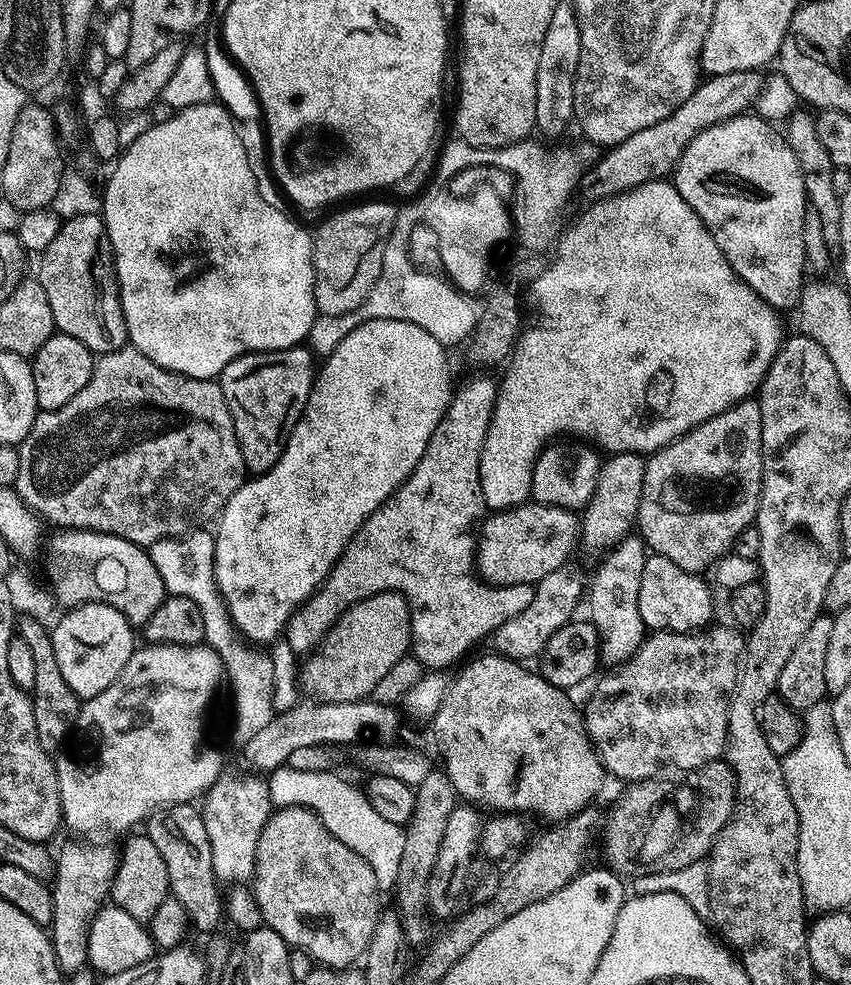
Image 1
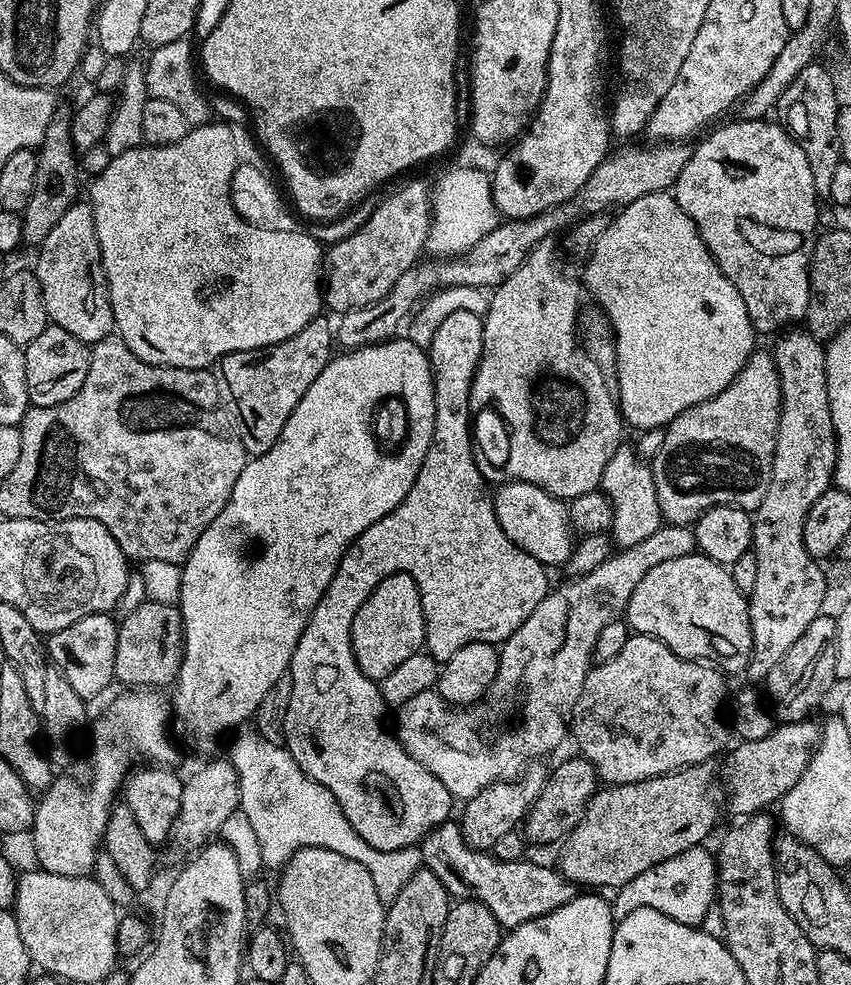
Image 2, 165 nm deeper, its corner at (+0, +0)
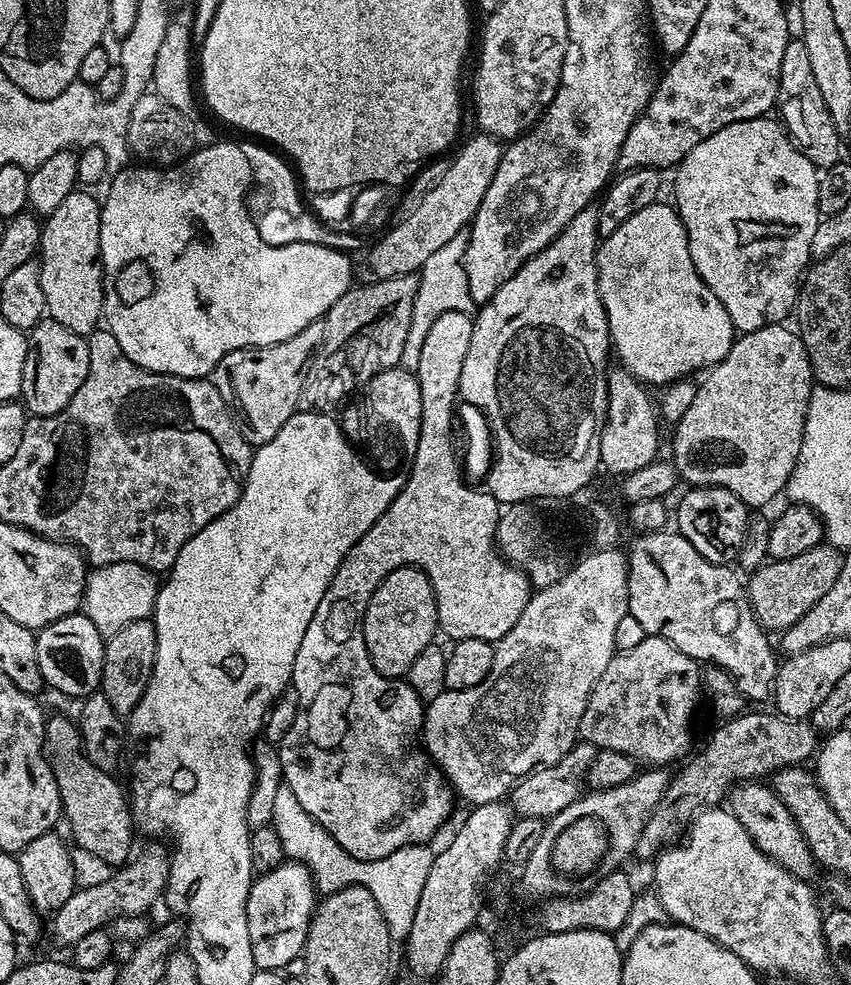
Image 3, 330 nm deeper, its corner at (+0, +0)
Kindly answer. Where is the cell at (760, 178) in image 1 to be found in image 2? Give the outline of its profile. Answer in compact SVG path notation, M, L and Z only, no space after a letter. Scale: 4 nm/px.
M736 118L733 124L721 123L717 132L709 131L709 136L692 148L692 156L674 185L678 206L682 206L684 213L694 222L722 274L726 274L726 278L734 282L734 290L742 294L746 314L750 314L752 327L760 334L779 333L795 325L792 324L795 320L803 321L807 317L810 298L808 264L818 239L818 197L814 190L814 177L810 175L810 162L806 162L806 154L802 154L795 140L779 123L768 122L764 118Z

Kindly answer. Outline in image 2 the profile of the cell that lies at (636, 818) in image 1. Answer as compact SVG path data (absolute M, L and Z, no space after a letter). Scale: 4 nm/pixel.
M809 718L777 723L766 738L758 738L758 742L745 740L737 743L737 748L733 747L727 753L724 768L722 764L727 811L729 808L734 815L740 816L736 818L747 818L763 813L785 796L790 786L802 778L802 770L806 770L820 741L820 724L814 721Z

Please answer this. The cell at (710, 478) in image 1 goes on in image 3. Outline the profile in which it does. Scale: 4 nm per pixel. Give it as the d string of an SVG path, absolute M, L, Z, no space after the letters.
M771 324L762 326L762 330L737 335L728 345L726 358L703 373L704 381L701 379L696 385L690 410L674 425L676 437L672 440L670 459L676 466L677 477L683 483L685 480L685 485L725 488L752 510L763 509L760 508L763 504L770 503L779 492L781 495L787 489L790 474L798 462L814 387L806 346L799 331L789 328L784 324Z

